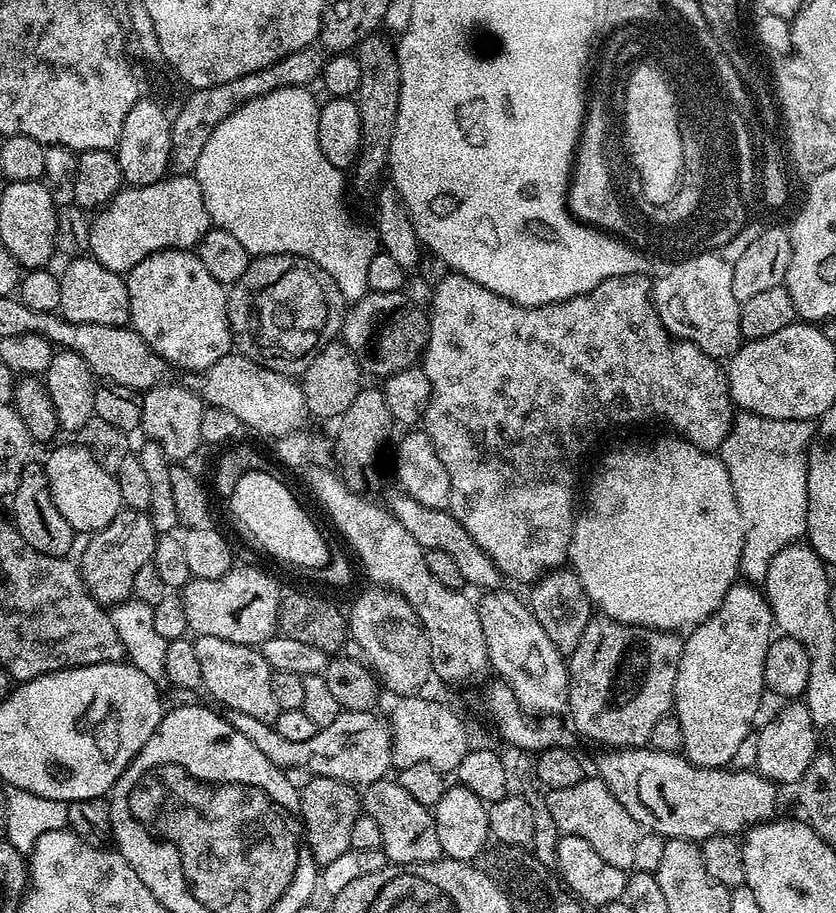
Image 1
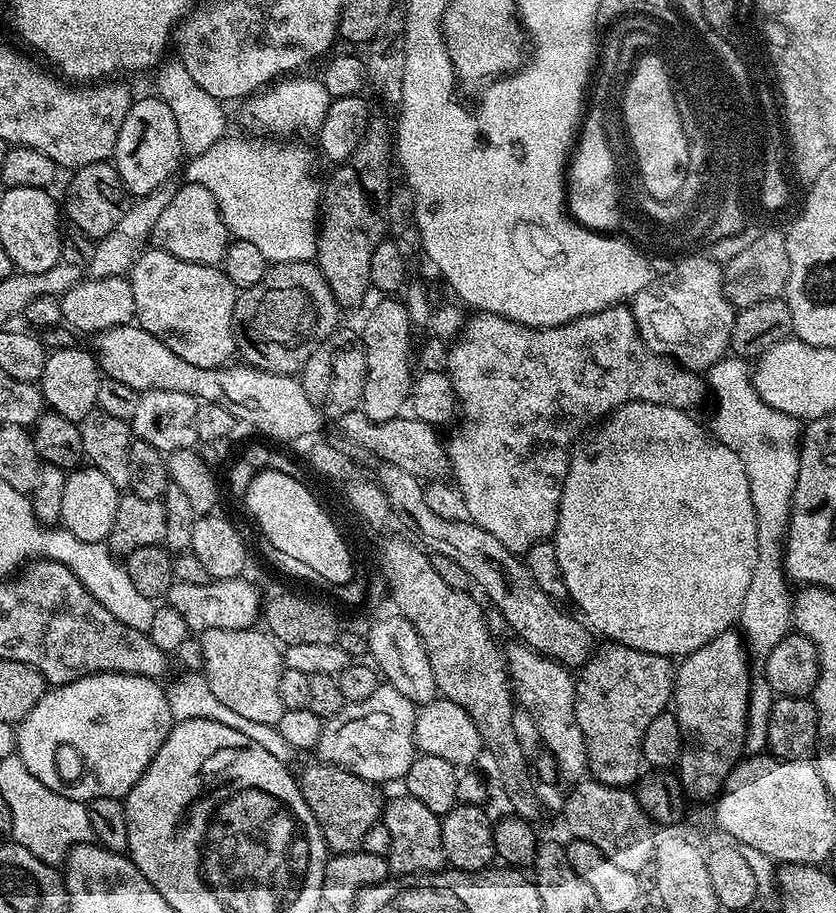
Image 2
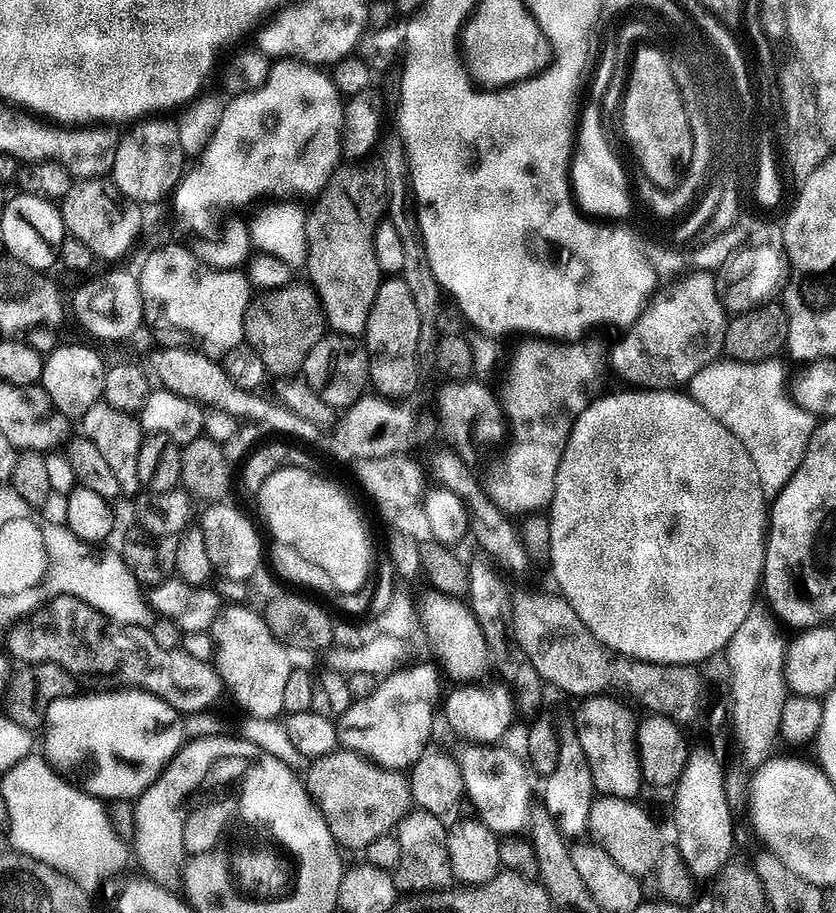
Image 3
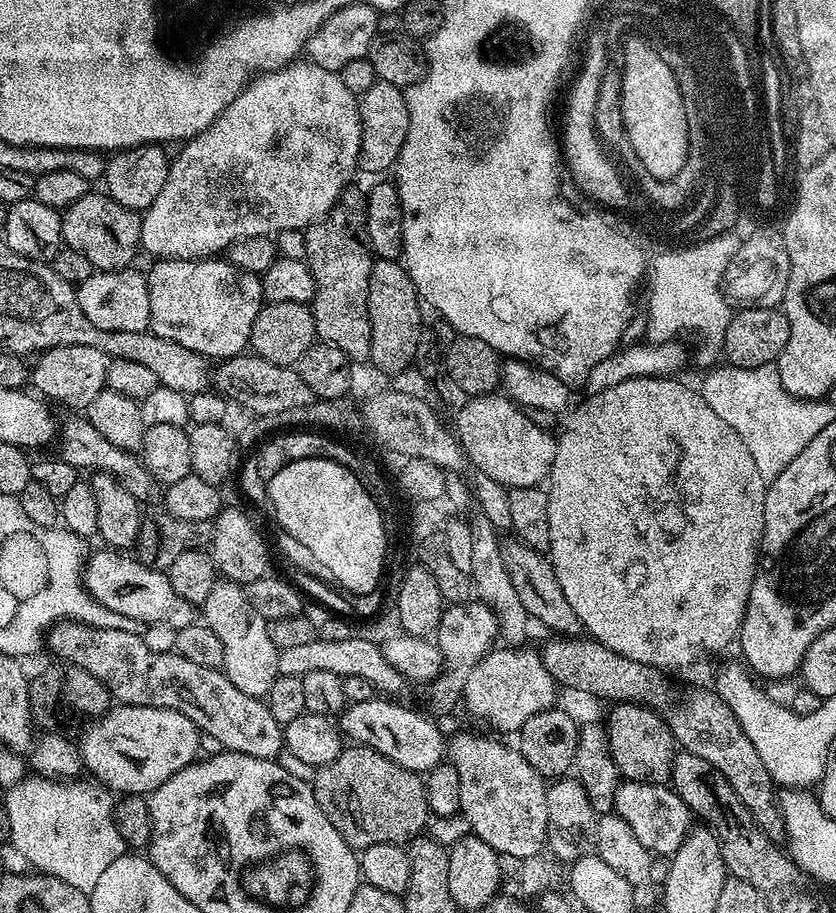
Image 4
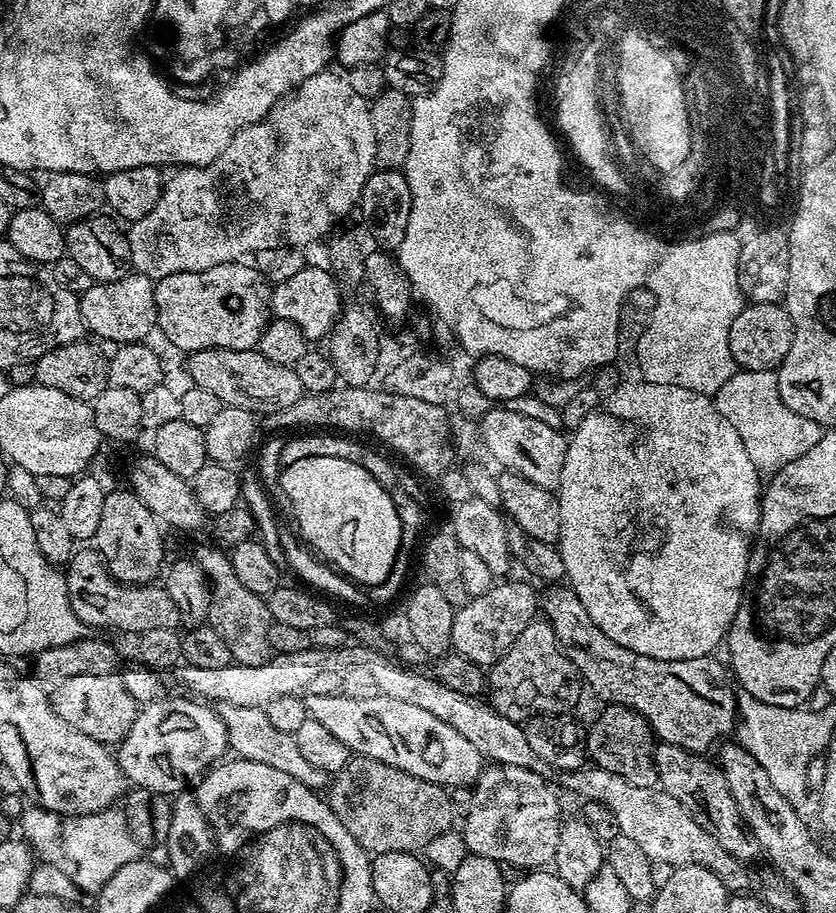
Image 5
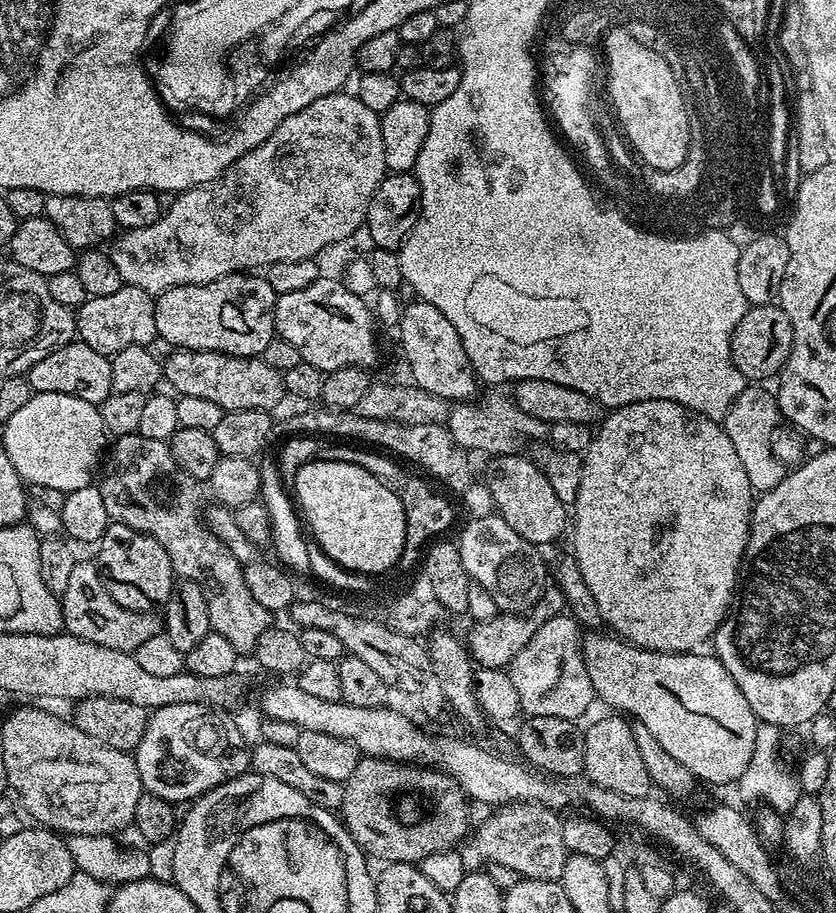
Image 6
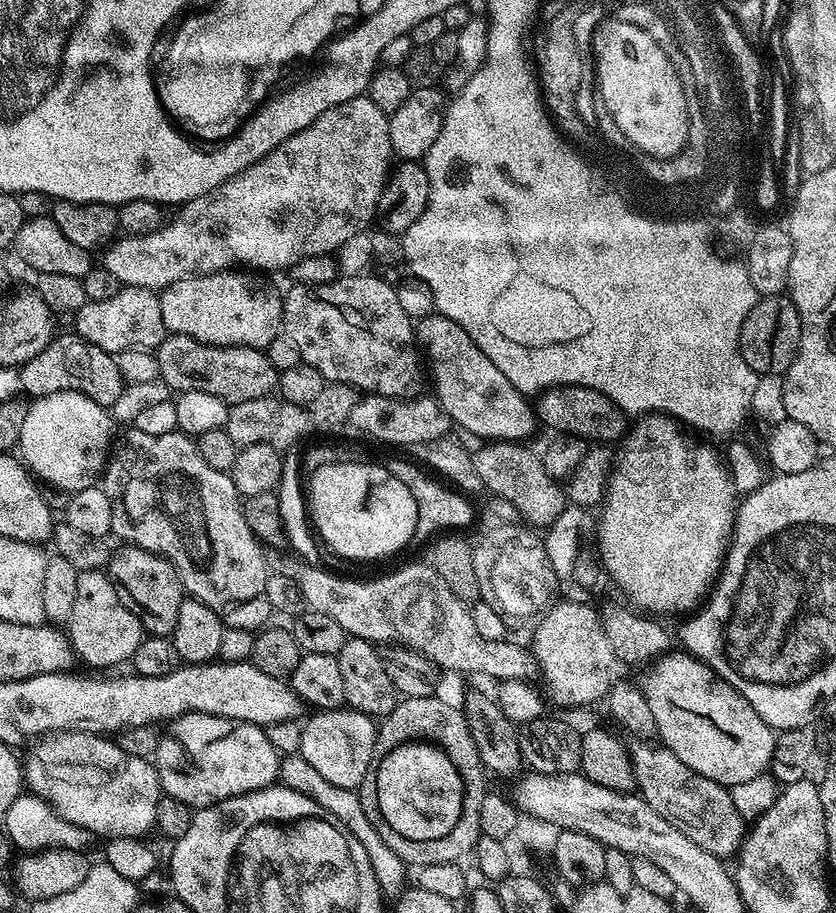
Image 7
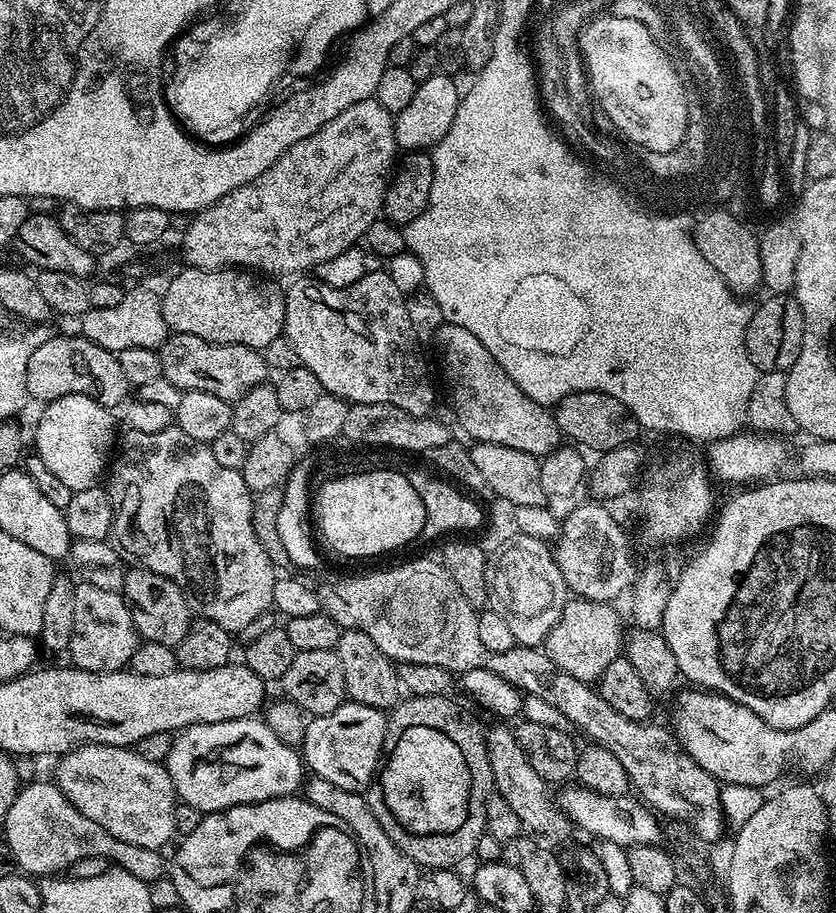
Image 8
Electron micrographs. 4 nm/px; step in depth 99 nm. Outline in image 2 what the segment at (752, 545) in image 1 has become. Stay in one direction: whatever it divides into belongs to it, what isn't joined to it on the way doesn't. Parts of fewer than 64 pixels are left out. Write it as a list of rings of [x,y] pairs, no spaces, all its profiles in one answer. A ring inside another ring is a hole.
[[[729,354],[706,369],[706,388],[710,400],[716,403],[711,431],[742,462],[750,484],[750,498],[754,502],[754,518],[758,524],[758,560],[754,562],[754,572],[750,574],[750,586],[746,588],[738,624],[749,653],[763,658],[789,635],[793,627],[792,600],[785,593],[790,586],[786,581],[783,562],[792,495],[800,465],[802,424],[790,414],[782,414],[782,410],[766,406],[749,379],[749,372],[747,359]]]

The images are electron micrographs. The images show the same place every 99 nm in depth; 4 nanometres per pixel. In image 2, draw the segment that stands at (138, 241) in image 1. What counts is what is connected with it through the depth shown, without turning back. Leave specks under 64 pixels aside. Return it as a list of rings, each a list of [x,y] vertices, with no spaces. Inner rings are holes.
[[[184,182],[181,183],[178,194],[171,199],[170,206],[159,215],[150,240],[155,247],[165,248],[167,252],[186,262],[216,266],[226,254],[230,233],[218,210],[218,202],[214,202],[214,194],[210,194],[206,186]]]

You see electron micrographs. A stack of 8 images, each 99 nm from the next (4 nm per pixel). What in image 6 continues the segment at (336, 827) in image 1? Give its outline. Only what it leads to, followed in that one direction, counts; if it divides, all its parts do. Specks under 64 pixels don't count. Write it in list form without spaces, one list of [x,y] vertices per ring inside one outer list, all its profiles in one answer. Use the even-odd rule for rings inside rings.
[[[361,758],[354,774],[350,774],[350,778],[343,781],[344,798],[338,812],[356,845],[373,861],[380,860],[379,862],[389,864],[419,865],[432,854],[455,849],[470,832],[470,827],[468,828],[470,801],[467,796],[460,800],[464,791],[461,789],[456,792],[456,788],[448,784],[448,776],[443,772],[429,770],[423,766],[414,766],[411,772],[400,772],[400,780],[404,780],[404,784],[416,784],[416,788],[424,788],[423,793],[427,797],[432,796],[432,804],[436,804],[436,812],[440,812],[440,816],[432,820],[432,828],[440,824],[440,828],[436,828],[440,836],[436,836],[436,840],[428,840],[428,832],[432,832],[432,828],[420,828],[420,824],[416,824],[416,828],[404,828],[404,824],[396,824],[396,816],[392,816],[394,804],[384,804],[384,792],[400,784],[400,780],[396,780],[396,772],[388,768],[390,763],[391,760]]]

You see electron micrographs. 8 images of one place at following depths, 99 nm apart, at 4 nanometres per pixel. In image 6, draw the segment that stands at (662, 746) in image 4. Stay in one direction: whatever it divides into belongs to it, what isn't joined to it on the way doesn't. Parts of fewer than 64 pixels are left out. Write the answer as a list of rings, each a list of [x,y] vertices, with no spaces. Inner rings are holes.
[[[608,714],[601,720],[593,722],[584,733],[584,771],[583,775],[591,782],[606,790],[614,790],[614,794],[622,794],[630,798],[648,796],[654,785],[650,774],[646,774],[646,765],[642,763],[642,754],[638,750],[638,742],[634,742],[634,730],[623,715]]]

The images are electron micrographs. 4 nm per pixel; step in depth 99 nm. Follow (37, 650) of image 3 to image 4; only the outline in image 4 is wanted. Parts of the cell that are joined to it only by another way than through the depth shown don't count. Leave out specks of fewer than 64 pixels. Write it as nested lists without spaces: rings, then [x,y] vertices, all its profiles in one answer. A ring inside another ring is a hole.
[[[63,620],[52,625],[46,634],[47,651],[52,651],[60,660],[65,660],[68,666],[72,668],[81,668],[90,674],[94,674],[94,678],[98,678],[98,682],[102,682],[102,686],[106,686],[106,690],[111,694],[113,701],[120,704],[129,704],[130,706],[150,706],[151,708],[169,708],[175,712],[186,714],[186,718],[190,718],[190,722],[194,722],[201,733],[213,736],[217,740],[221,749],[230,752],[241,752],[242,754],[250,754],[254,758],[262,758],[263,760],[276,760],[280,753],[285,751],[284,746],[284,730],[276,721],[274,714],[270,714],[267,703],[261,697],[251,696],[250,694],[242,694],[242,690],[238,690],[238,686],[234,686],[234,682],[230,682],[230,678],[224,675],[219,668],[207,668],[206,666],[198,666],[195,662],[190,662],[190,658],[182,658],[175,650],[170,652],[155,652],[150,650],[150,646],[146,646],[143,636],[138,634],[130,634],[127,630],[106,630],[105,628],[92,628],[89,624],[82,624],[79,620]]]

